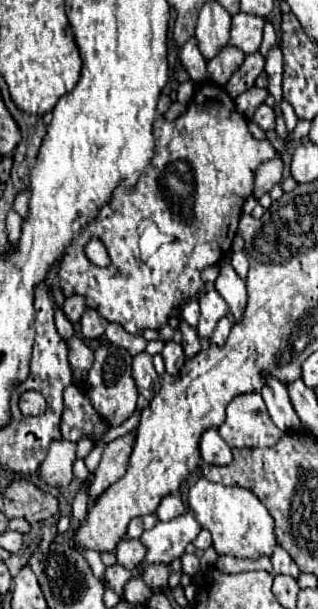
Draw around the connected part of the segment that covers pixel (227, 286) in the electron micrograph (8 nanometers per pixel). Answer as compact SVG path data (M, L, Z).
M232 252L220 262L222 270L220 270L220 276L216 278L216 290L226 300L230 314L234 316L234 322L238 322L238 320L242 320L244 310L246 310L246 284L232 270L230 256L232 256Z

